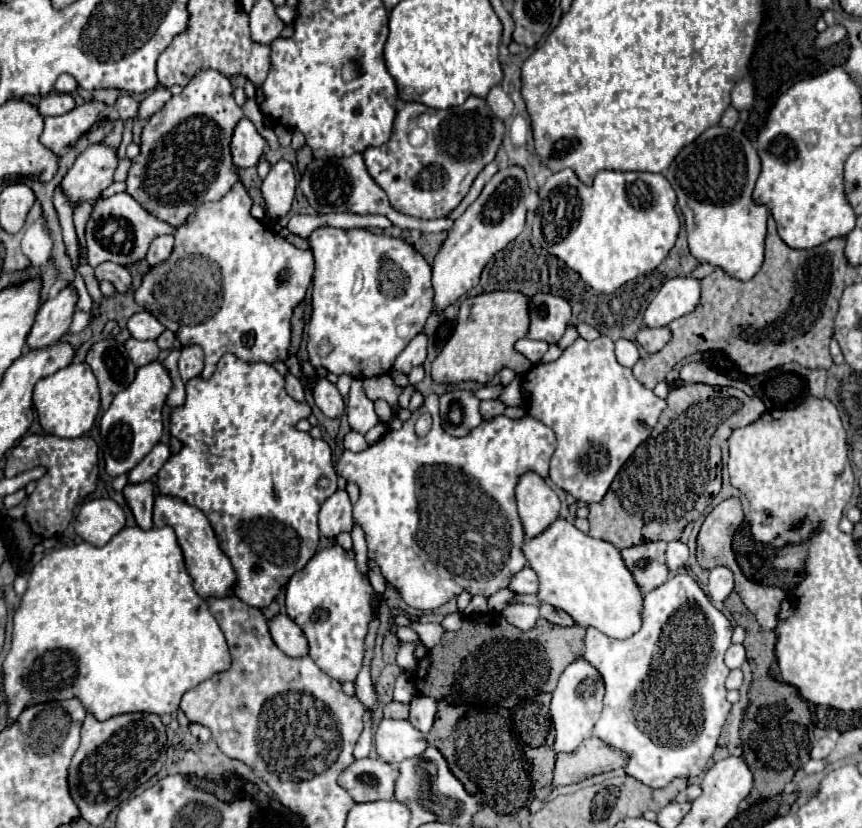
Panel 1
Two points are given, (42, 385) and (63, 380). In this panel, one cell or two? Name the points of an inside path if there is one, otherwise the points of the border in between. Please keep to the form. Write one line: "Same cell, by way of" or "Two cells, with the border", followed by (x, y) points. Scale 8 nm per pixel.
Same cell, by way of (53, 387)

